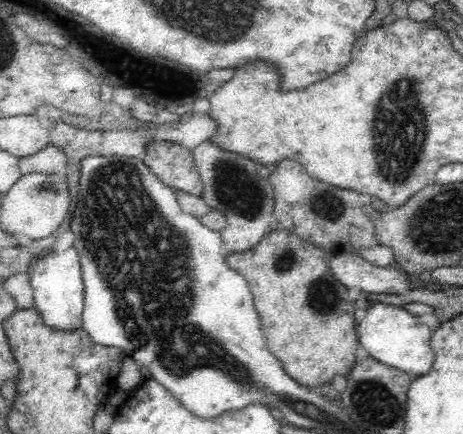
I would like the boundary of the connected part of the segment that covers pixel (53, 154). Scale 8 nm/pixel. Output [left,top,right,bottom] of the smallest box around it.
[18,143,67,175]

